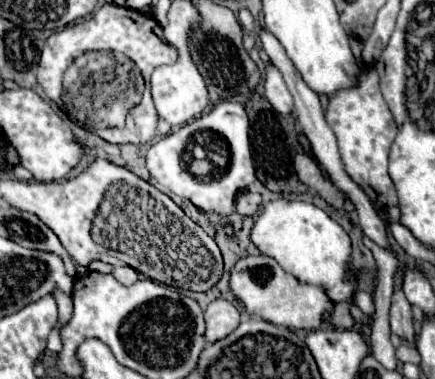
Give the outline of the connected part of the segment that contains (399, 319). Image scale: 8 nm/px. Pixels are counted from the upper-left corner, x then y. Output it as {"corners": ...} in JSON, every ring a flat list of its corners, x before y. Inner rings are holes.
{"corners":[[396,274,396,288,392,296,392,308,390,308,390,328,394,334,398,334,402,340,414,342,414,324,412,324,412,310,408,300,404,298,402,290,402,280,400,274]]}

